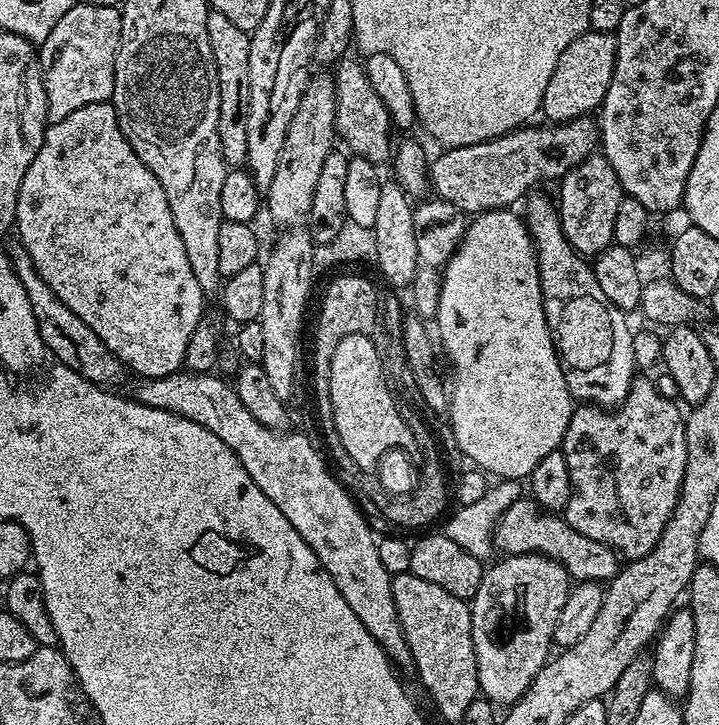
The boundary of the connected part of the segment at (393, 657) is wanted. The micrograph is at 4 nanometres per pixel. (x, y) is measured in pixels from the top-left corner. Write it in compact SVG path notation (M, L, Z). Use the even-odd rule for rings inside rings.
M181 370L162 378L140 378L135 381L137 384L133 386L131 395L140 404L173 412L184 420L198 422L198 426L206 426L206 430L210 430L210 434L218 434L218 438L222 438L222 442L226 442L226 446L230 446L230 450L238 458L238 462L242 462L242 466L246 466L246 474L250 474L250 478L254 478L258 490L262 490L262 494L266 494L266 498L270 498L270 502L274 502L274 506L278 506L278 510L282 510L286 522L290 522L290 526L294 526L294 530L298 530L298 534L302 534L306 546L310 546L310 550L314 550L314 554L326 570L326 574L330 574L330 578L334 578L334 586L338 586L338 594L342 594L342 598L346 598L346 606L350 606L350 610L354 610L354 614L358 614L358 622L362 622L362 626L366 626L366 630L370 630L374 642L378 642L378 646L382 646L388 659L401 673L415 673L416 667L414 658L410 654L410 642L406 642L402 622L398 618L398 606L394 606L393 575L382 566L382 561L378 558L377 537L372 537L372 528L364 521L359 506L352 501L351 494L346 490L348 488L334 475L333 469L326 463L322 452L322 457L320 457L319 450L302 433L292 432L293 430L276 431L262 425L257 418L250 414L249 410L246 410L235 387L229 381L227 384L223 380L223 378L225 379L223 375L220 375L221 377L216 375L212 372Z

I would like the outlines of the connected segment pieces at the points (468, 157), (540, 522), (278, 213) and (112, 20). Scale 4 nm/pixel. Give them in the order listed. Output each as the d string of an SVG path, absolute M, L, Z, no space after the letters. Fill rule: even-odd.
M579 116L578 119L567 120L546 126L536 132L532 126L521 126L512 132L470 146L449 148L441 151L441 155L429 165L429 183L435 195L451 205L458 206L465 214L495 212L512 206L532 190L533 184L540 180L559 180L571 169L593 155L599 141L599 129L595 119L590 116Z
M519 498L496 522L492 543L497 553L504 556L521 556L536 552L540 556L548 556L568 571L573 581L607 582L619 574L622 567L621 557L610 546L602 542L594 542L594 538L586 538L586 534L578 534L574 526L564 521L563 515L548 512L531 498Z
M313 75L302 94L298 108L290 119L285 141L278 157L274 180L266 193L266 212L280 226L296 226L307 217L310 202L314 202L314 186L322 175L326 154L334 150L336 135L336 81L331 75Z
M78 2L70 10L66 10L62 18L58 18L58 26L50 30L50 34L38 48L38 68L40 64L44 71L42 104L48 107L48 124L62 122L66 114L74 114L74 110L82 110L82 106L111 101L116 51L121 34L119 7Z

